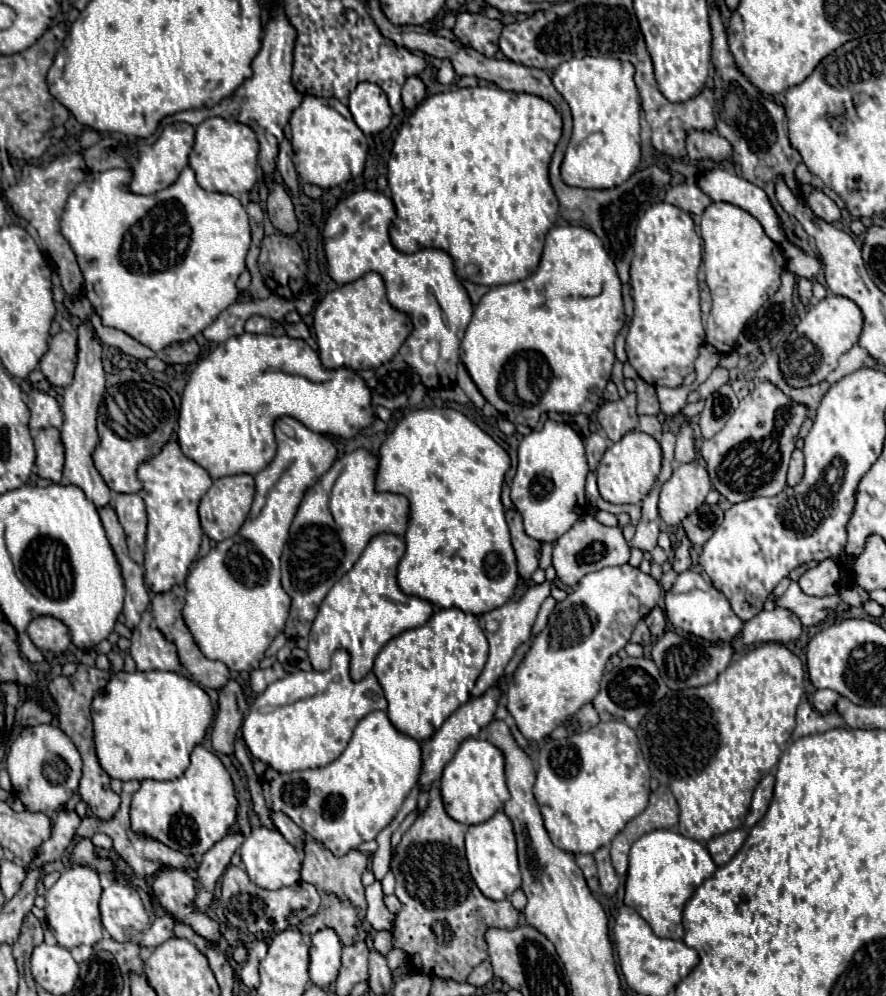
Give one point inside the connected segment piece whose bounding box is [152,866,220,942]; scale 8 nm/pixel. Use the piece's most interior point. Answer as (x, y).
(175, 889)

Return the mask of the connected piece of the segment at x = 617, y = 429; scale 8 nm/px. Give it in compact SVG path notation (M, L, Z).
M628 394L626 398L618 398L614 402L604 402L596 413L596 418L606 430L612 442L618 442L638 424L636 414L636 394Z

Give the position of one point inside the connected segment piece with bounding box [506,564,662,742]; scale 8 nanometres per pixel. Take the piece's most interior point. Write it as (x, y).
(561, 672)

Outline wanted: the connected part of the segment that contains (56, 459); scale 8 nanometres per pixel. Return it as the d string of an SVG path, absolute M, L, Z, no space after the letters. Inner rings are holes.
M44 428L34 438L36 446L36 468L38 476L60 482L62 466L64 466L64 446L60 440L60 432L56 428Z

